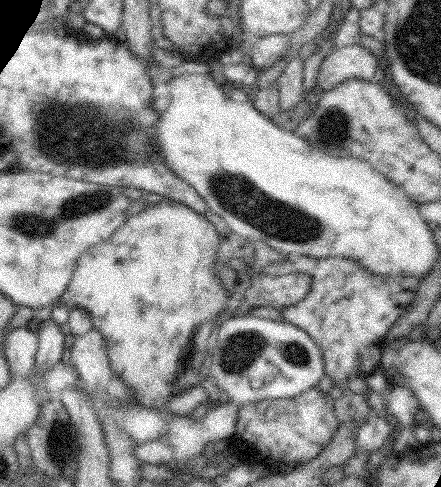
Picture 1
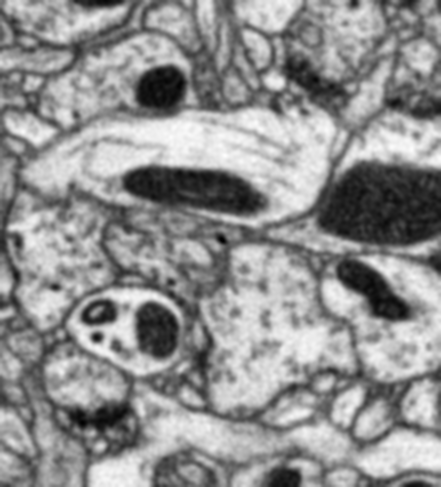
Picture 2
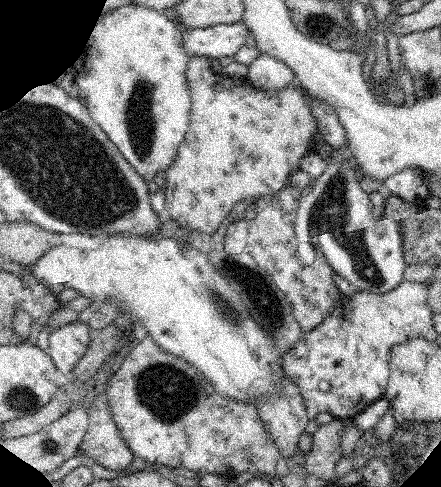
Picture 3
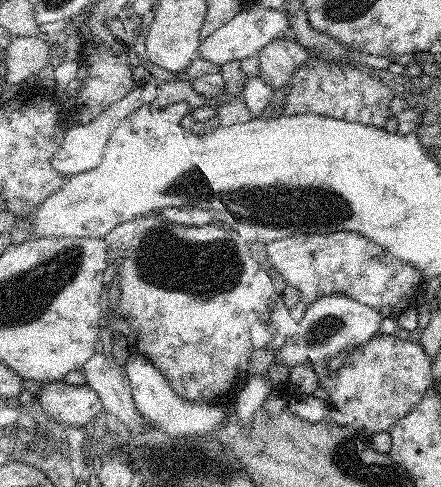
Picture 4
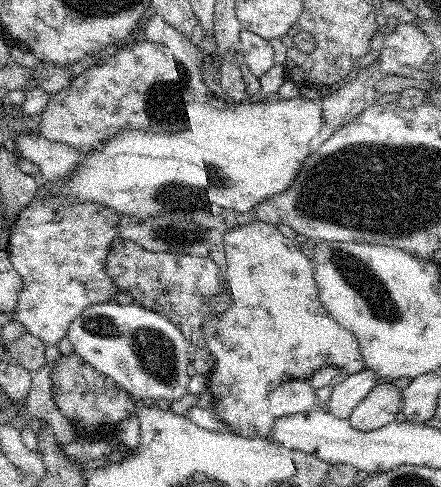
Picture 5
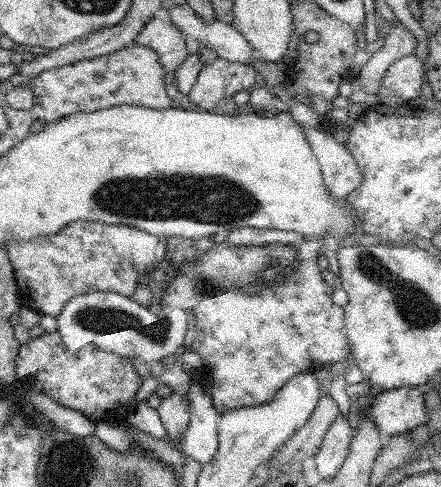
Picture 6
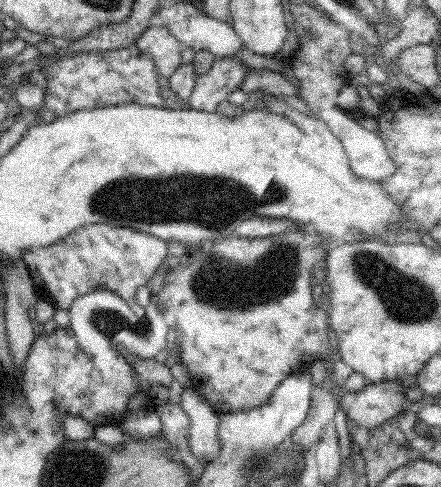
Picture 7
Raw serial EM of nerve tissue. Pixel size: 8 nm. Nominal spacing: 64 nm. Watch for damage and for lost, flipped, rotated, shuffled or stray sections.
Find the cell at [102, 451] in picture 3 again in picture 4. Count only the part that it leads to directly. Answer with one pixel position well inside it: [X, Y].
[278, 59]

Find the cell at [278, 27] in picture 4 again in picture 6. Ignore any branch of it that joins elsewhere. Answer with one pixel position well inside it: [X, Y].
[228, 43]

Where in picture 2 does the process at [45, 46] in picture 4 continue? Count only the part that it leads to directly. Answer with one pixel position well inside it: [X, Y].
[417, 58]

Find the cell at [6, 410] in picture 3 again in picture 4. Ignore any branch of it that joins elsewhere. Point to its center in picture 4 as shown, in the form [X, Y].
[171, 42]

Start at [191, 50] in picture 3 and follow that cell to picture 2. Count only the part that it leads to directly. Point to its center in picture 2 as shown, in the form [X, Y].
[348, 403]

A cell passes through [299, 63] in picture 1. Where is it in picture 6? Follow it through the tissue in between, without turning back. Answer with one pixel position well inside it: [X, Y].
[222, 78]

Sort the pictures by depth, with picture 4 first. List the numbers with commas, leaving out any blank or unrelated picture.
4, 7, 6, 1, 2, 5, 3

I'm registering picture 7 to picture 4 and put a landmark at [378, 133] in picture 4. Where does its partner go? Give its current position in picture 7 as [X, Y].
[62, 122]

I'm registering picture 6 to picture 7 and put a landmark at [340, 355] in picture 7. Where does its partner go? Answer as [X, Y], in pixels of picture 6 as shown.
[351, 358]

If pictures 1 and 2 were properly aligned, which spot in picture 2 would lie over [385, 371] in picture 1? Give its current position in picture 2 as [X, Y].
[4, 297]

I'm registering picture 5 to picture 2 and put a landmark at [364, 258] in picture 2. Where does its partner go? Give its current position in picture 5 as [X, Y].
[361, 250]

